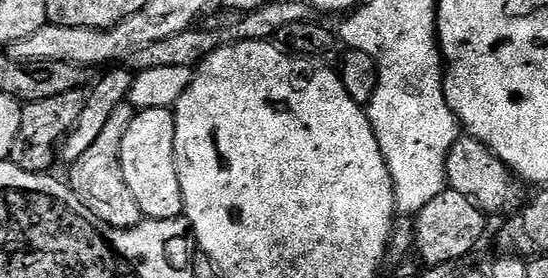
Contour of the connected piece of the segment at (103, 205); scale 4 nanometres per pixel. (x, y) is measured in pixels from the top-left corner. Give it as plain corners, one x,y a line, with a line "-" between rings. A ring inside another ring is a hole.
127,103
119,105
114,115
106,119
106,125
99,132
98,139
87,149
86,155
82,155
82,159
78,159
70,166
69,173
72,174
66,177
67,184
78,195
80,202
90,207
90,211
94,211
98,219
110,223
110,227
115,229
129,229
140,224
142,220
138,203
134,203
134,194
130,192
130,187
126,187
126,179
122,179
120,166
122,135
126,127
130,127
133,112
131,105

